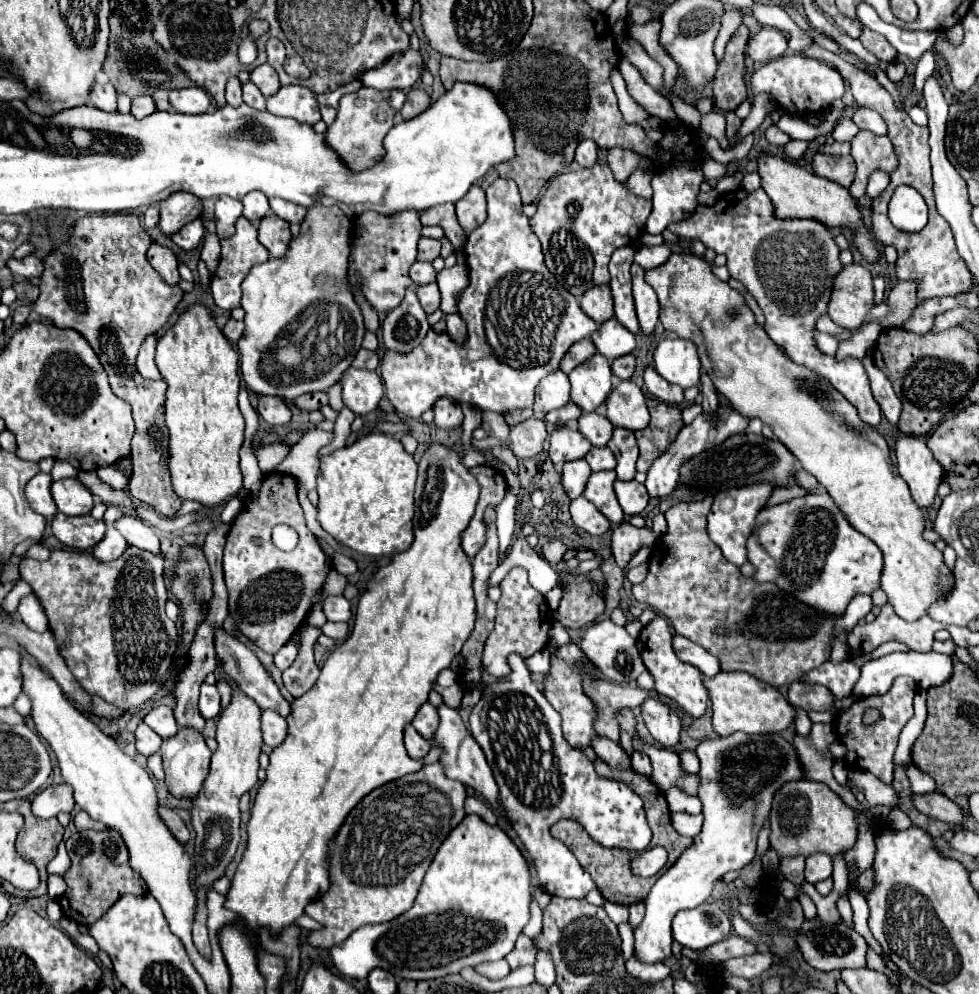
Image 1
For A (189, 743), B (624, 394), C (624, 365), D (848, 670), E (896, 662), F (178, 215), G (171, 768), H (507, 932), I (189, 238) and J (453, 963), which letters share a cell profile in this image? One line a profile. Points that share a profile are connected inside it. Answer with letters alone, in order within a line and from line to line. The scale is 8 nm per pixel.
A G
B
C
D
E
F
H J
I

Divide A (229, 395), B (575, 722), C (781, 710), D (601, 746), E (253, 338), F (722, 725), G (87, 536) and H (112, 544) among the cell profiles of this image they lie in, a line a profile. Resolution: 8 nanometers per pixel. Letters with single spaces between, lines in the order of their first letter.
A
B
C F
D
E
G
H

